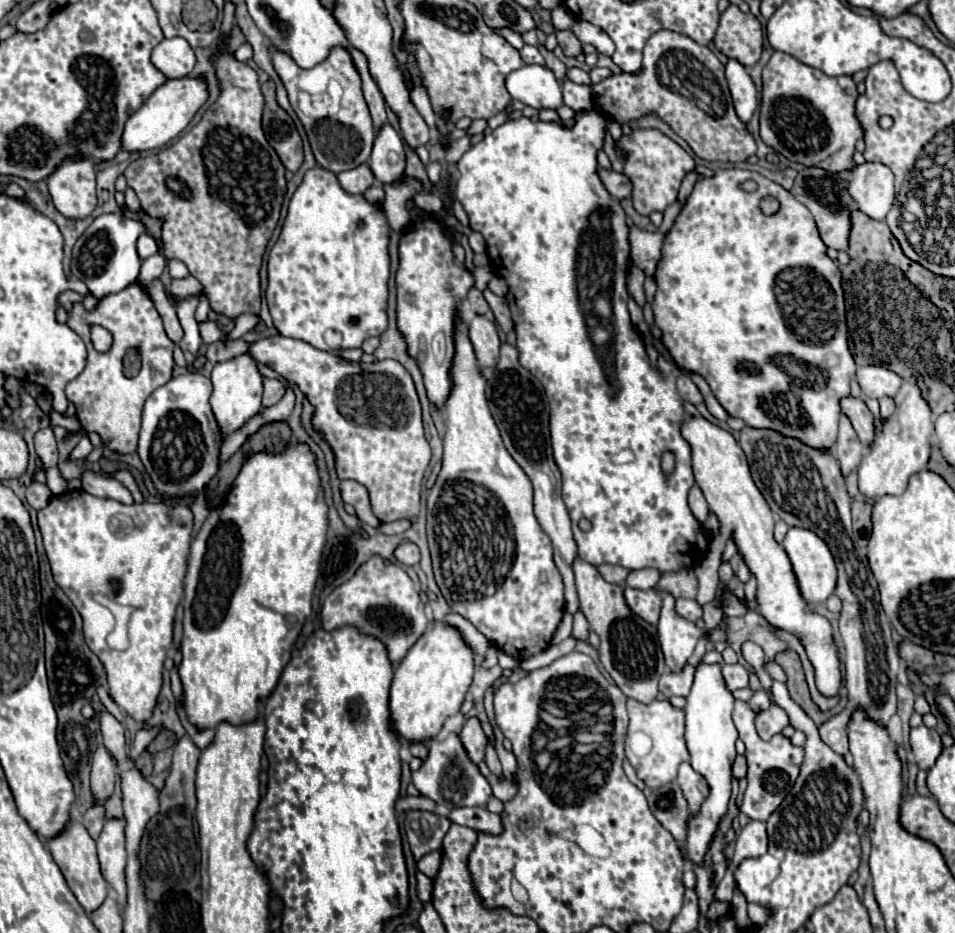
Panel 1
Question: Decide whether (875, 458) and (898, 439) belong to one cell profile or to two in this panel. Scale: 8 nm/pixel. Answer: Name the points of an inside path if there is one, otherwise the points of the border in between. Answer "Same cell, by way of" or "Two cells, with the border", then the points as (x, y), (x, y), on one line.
Same cell, by way of (887, 443)

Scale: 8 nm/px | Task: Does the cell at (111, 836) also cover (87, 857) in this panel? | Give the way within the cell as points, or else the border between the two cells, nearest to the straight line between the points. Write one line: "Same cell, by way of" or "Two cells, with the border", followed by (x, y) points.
Two cells, with the border (95, 840), (101, 874), (103, 875), (103, 878), (105, 878), (105, 880), (108, 882), (110, 888)

